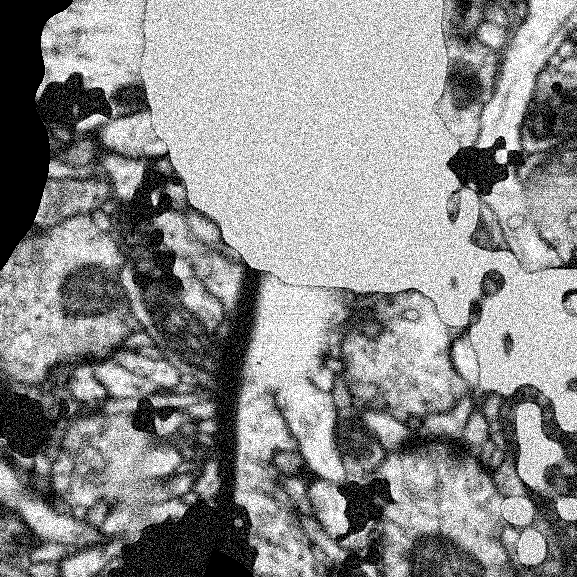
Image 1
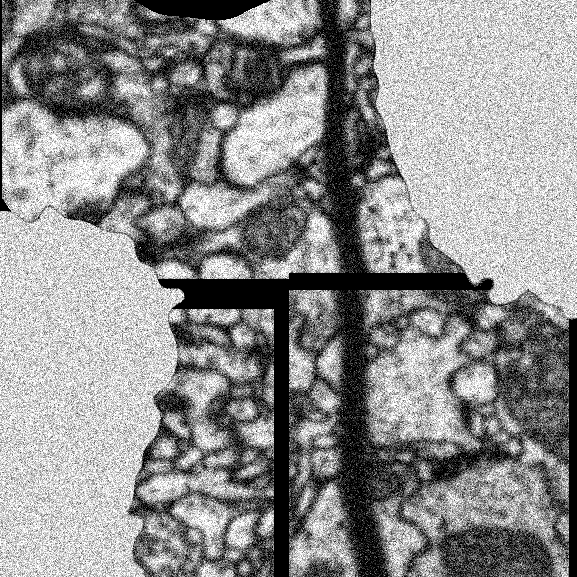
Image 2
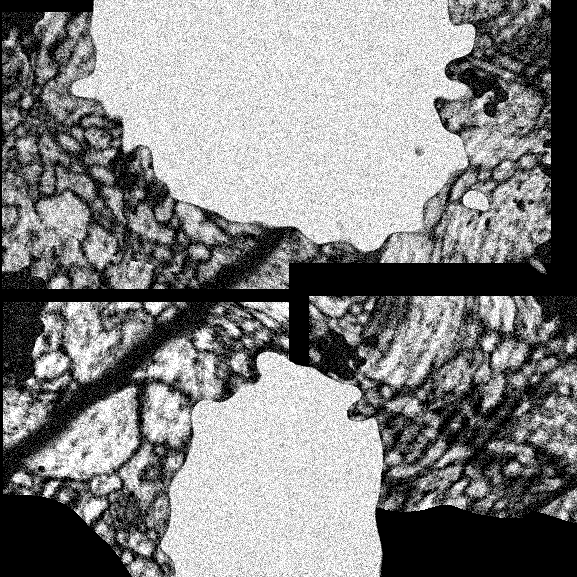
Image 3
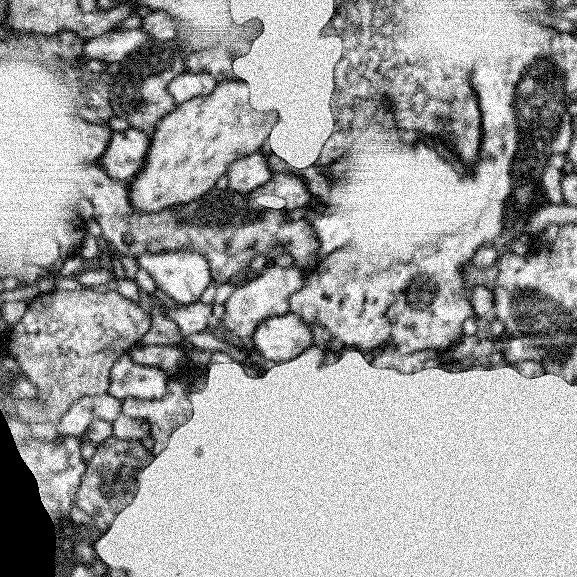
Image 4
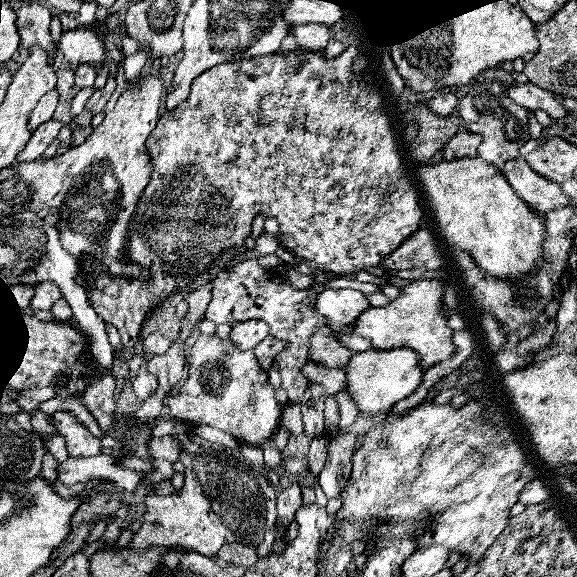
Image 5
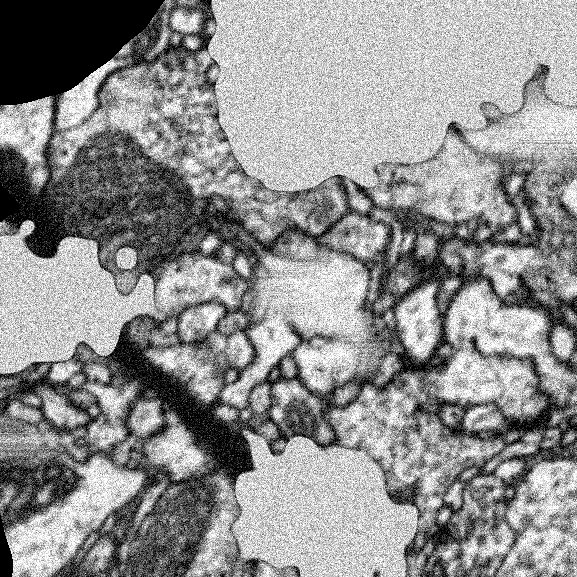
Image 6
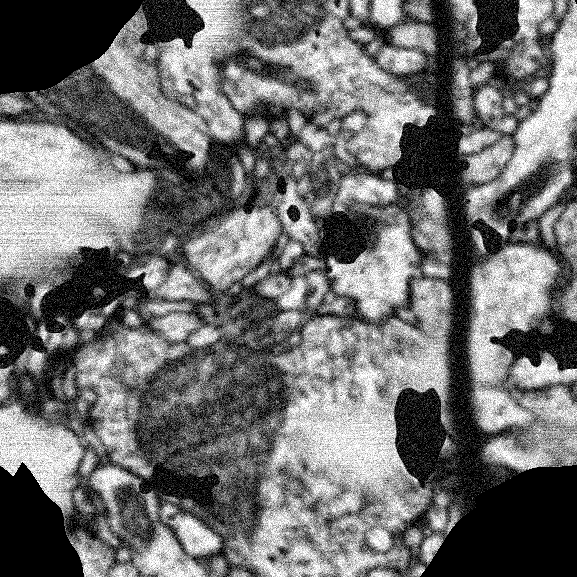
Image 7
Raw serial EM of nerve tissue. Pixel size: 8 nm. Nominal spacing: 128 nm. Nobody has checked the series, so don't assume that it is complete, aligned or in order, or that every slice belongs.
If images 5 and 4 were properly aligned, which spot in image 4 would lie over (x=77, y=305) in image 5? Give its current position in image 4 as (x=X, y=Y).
(x=559, y=209)

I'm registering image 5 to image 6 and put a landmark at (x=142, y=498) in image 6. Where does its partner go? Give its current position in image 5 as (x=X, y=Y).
(x=142, y=540)

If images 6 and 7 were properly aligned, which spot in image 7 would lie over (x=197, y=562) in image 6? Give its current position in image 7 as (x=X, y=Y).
(x=101, y=64)

